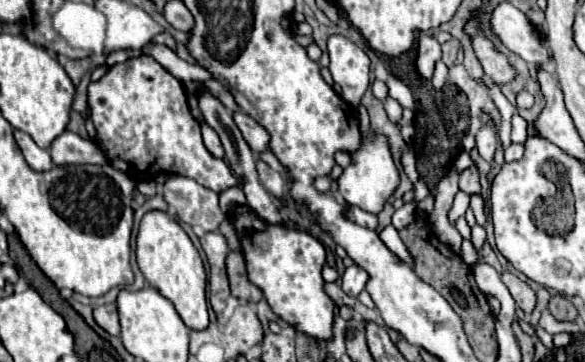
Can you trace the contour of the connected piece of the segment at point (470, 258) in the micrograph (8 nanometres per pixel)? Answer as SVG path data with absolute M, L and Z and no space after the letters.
M463 240L461 245L461 254L463 261L470 267L479 262L477 251L469 240Z

